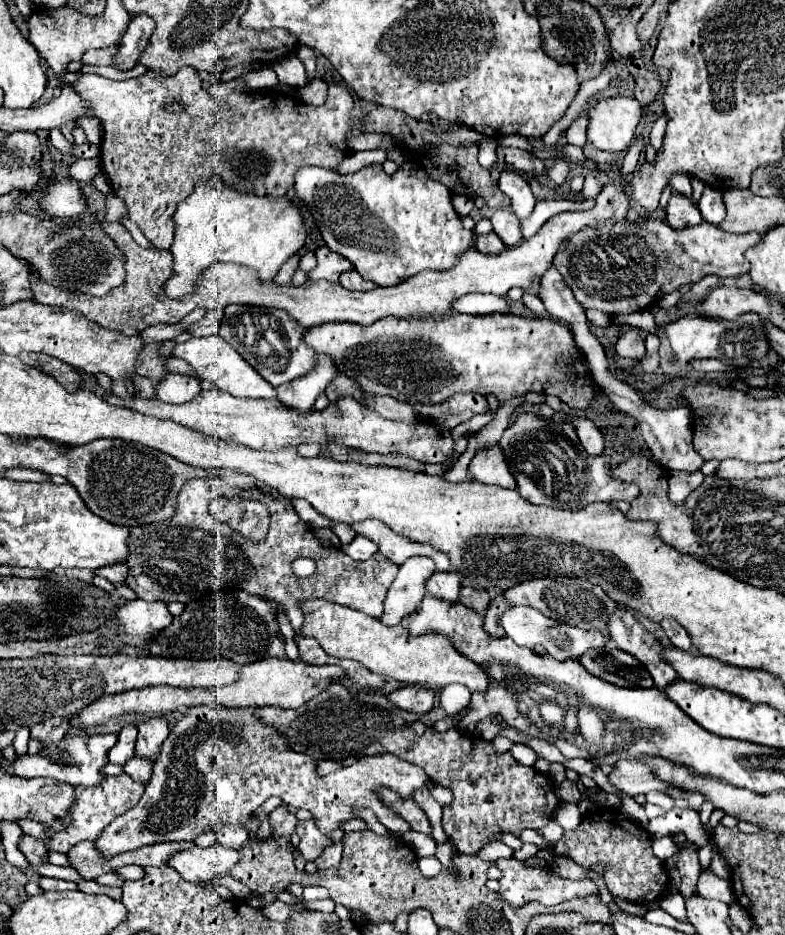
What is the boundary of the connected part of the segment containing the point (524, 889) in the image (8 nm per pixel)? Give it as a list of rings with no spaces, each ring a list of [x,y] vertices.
[[[499,859],[497,861],[497,869],[501,871],[501,879],[499,879],[499,895],[503,901],[507,901],[511,907],[523,907],[531,901],[537,901],[545,907],[551,907],[551,905],[559,905],[559,903],[565,903],[569,901],[571,897],[587,897],[587,895],[593,895],[593,893],[599,893],[599,887],[595,881],[591,881],[589,877],[585,879],[577,879],[577,881],[569,881],[569,879],[563,879],[555,869],[551,867],[531,867],[531,865],[525,865],[523,861],[517,861],[517,859]]]

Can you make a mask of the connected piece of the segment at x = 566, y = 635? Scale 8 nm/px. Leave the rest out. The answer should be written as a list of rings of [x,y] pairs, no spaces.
[[[511,607],[507,609],[499,619],[499,625],[505,627],[507,635],[521,647],[529,647],[529,649],[535,649],[535,645],[549,645],[555,647],[555,657],[559,661],[565,661],[565,659],[573,659],[575,655],[581,655],[593,647],[605,647],[609,643],[607,637],[603,637],[599,631],[583,631],[583,629],[577,629],[577,627],[569,627],[569,625],[561,625],[549,617],[545,617],[541,611],[533,609],[533,607]]]

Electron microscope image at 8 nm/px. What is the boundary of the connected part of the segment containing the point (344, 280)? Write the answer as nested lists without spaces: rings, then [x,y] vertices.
[[[347,271],[347,273],[343,273],[341,279],[339,279],[339,283],[341,283],[345,289],[353,289],[353,291],[369,291],[369,289],[375,287],[371,281],[363,279],[357,271]]]

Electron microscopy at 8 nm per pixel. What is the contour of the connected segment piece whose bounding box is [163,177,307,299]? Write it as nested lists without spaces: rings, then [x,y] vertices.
[[[207,177],[207,181],[199,181],[195,191],[183,203],[179,203],[173,219],[175,219],[175,239],[169,249],[173,255],[173,275],[163,283],[163,293],[171,299],[179,299],[193,293],[205,269],[209,269],[215,261],[225,261],[225,263],[231,261],[231,263],[247,265],[257,273],[259,281],[273,281],[279,267],[305,245],[305,237],[307,237],[301,213],[287,197],[275,201],[271,197],[235,193],[235,189],[225,187],[221,183],[221,177]]]

